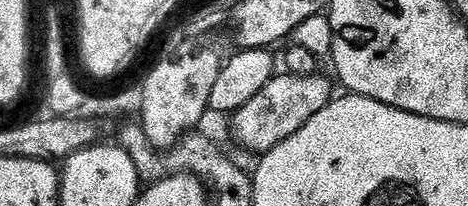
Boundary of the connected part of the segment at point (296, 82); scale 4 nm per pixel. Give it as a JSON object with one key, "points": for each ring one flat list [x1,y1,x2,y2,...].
{"points":[[275,74,274,78,268,81,268,85,264,85,264,89,260,89,260,93,256,93,256,97,248,101,248,105,234,112,229,120,230,131,234,134,235,141,244,150,258,151,257,153,271,151,276,149,276,145,288,141,288,137,292,137,304,125,308,125,308,121,316,117,316,113,320,113,320,109,327,107,331,99,335,98,335,84,331,76,327,75]]}

